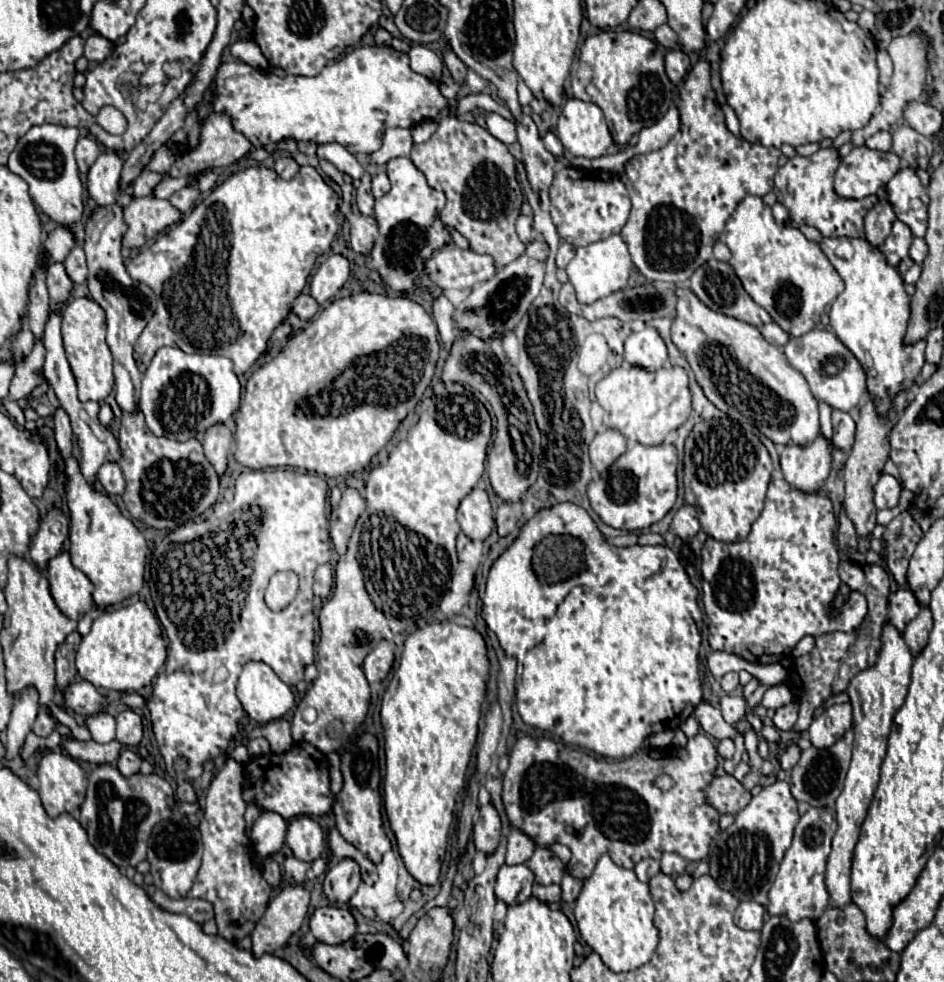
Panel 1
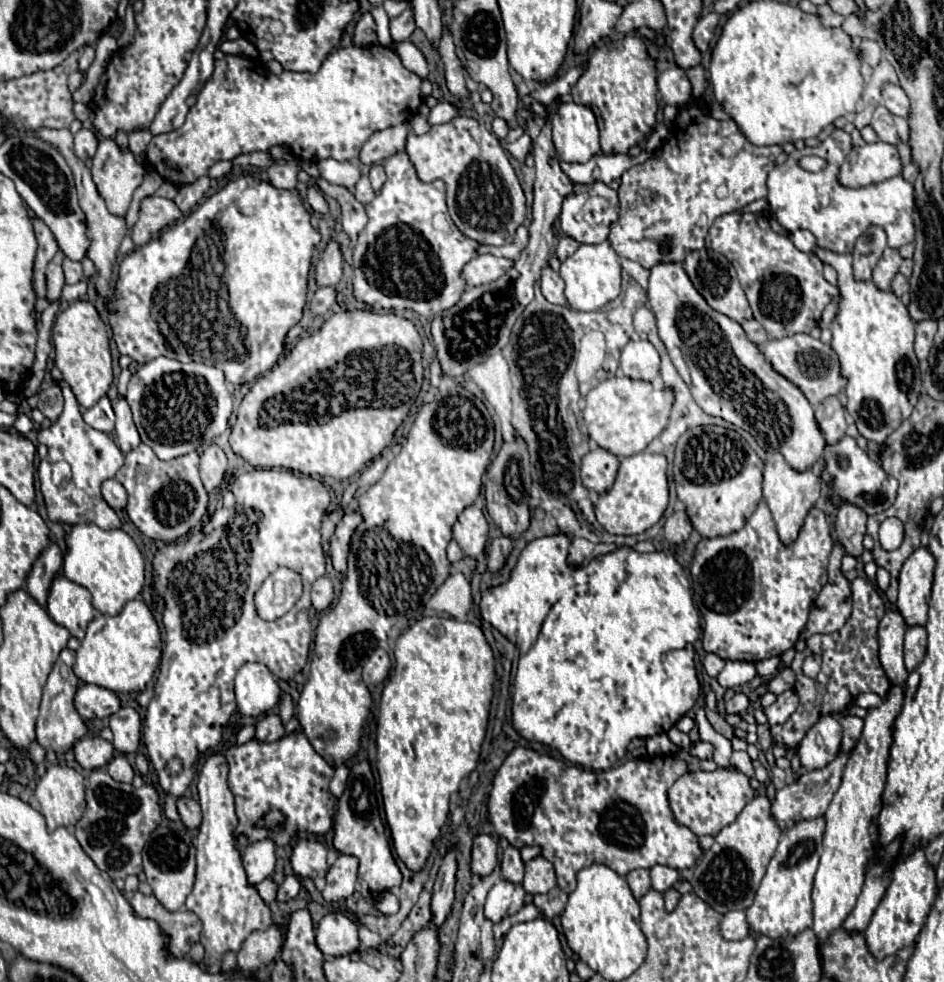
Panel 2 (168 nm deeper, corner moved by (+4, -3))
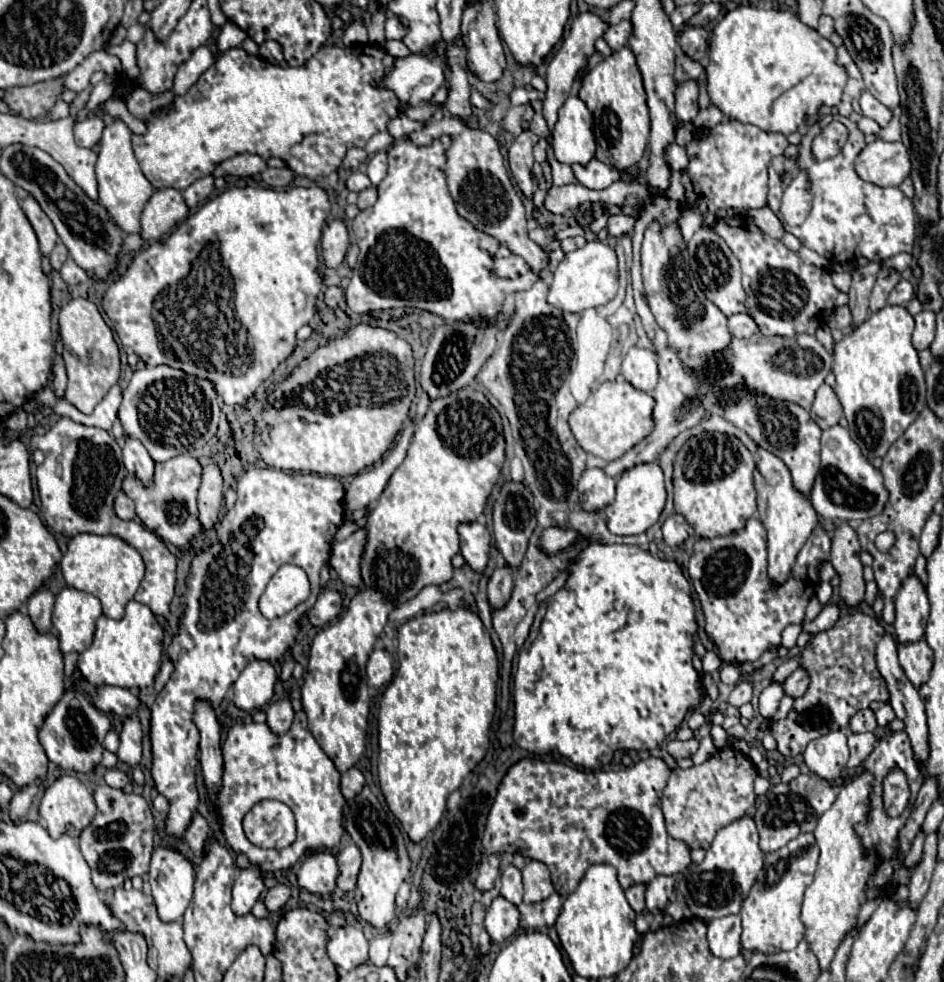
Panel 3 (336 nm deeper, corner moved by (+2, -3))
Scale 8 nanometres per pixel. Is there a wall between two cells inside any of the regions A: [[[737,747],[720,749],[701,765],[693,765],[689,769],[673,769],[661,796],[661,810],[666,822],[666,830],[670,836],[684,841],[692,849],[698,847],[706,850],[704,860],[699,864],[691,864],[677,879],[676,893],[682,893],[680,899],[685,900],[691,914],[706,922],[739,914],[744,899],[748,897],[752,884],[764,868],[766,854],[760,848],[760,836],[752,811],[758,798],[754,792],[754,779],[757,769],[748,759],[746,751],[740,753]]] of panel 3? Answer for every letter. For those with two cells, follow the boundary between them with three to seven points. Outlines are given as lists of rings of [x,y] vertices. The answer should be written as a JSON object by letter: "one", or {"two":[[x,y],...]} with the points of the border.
{"A":{"two":[[749,814],[743,814],[725,825],[713,837],[706,850]]}}

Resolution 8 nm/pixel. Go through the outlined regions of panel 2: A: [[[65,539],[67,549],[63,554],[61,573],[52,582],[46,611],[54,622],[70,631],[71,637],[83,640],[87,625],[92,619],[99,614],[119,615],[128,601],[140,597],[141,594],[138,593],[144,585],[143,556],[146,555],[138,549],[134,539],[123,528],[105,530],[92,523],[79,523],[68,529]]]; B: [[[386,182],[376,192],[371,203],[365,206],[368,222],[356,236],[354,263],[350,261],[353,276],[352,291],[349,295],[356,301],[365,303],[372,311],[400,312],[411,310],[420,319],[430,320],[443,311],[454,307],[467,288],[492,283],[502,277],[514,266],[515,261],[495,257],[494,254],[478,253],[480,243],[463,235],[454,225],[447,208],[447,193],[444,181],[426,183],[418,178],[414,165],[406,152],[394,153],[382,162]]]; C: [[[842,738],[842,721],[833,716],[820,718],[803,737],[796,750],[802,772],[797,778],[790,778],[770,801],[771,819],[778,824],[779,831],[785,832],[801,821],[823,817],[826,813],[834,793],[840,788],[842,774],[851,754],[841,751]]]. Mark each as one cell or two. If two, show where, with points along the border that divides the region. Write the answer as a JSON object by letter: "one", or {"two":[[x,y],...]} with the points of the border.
{"A":{"two":[[61,573],[72,581],[81,584],[90,593],[91,604],[99,613]]},"B":{"two":[[478,254],[462,270],[462,275],[468,286]]},"C":{"two":[[841,751],[830,762],[820,768],[802,771]]}}

